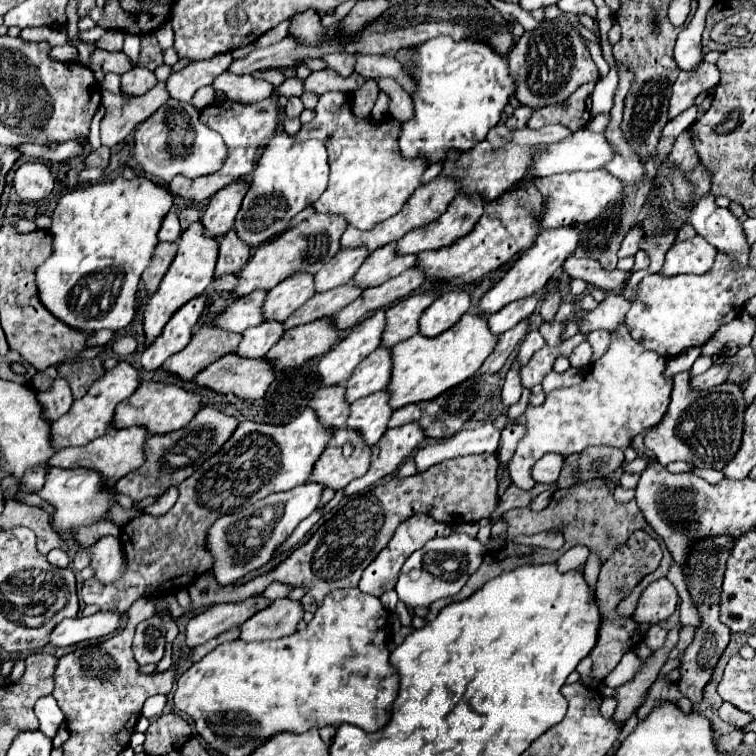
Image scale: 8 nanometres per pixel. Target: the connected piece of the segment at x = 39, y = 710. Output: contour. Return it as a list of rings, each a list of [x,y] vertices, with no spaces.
[[[45,696],[45,698],[37,700],[35,715],[39,718],[39,722],[41,722],[39,730],[45,736],[49,736],[49,738],[53,738],[57,734],[57,728],[65,722],[65,716],[63,716],[63,712],[57,706],[57,702],[55,702],[53,696]]]

